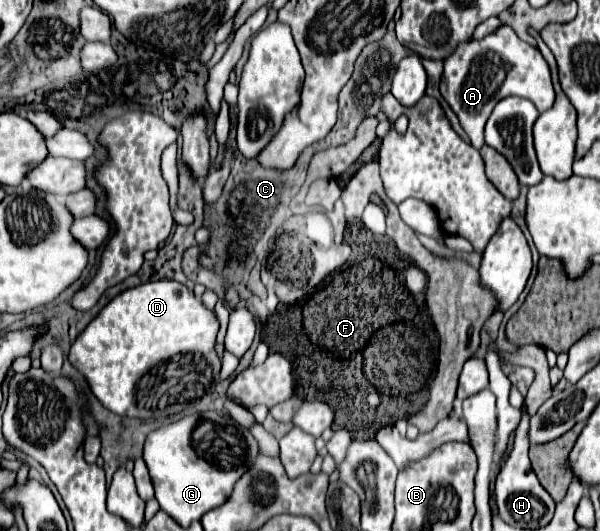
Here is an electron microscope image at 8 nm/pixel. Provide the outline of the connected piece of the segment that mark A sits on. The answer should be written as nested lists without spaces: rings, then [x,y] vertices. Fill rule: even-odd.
[[[500,26],[482,40],[460,44],[456,52],[444,60],[440,92],[456,112],[460,126],[470,138],[470,144],[478,150],[484,146],[484,126],[492,114],[492,108],[508,94],[522,94],[522,98],[530,100],[538,112],[544,112],[554,104],[554,88],[546,60],[538,48],[524,44],[510,26]],[[494,52],[499,54],[503,62],[496,62]]]

